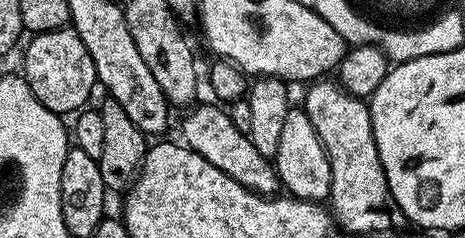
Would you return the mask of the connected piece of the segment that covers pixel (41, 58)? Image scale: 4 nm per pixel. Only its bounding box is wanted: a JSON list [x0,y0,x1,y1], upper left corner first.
[22,26,97,114]

